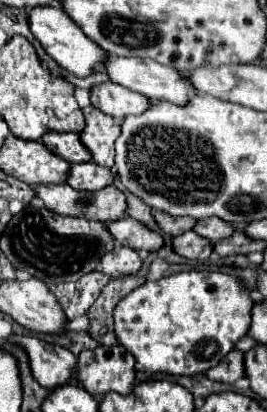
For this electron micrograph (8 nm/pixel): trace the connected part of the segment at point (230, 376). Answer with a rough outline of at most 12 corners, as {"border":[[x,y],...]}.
{"border":[[232,349],[206,377],[234,383],[244,375],[244,353]]}

